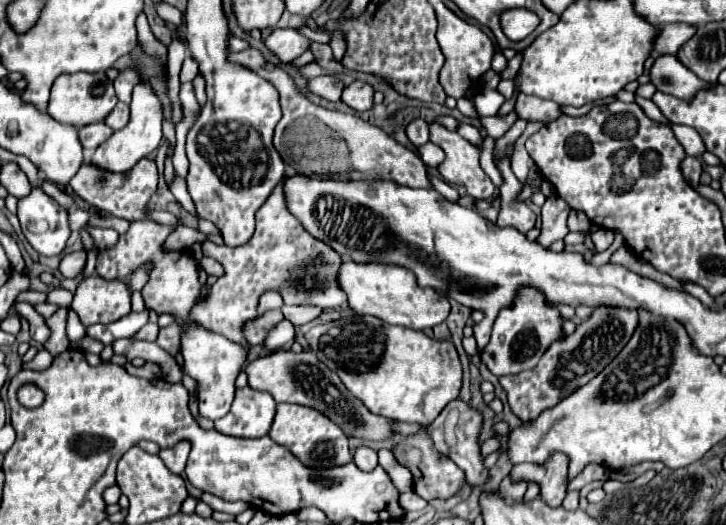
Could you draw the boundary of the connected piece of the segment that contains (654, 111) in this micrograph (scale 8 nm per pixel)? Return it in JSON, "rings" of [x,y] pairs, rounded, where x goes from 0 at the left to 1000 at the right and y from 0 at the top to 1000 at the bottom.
{"rings":[[[875,183],[875,194],[886,208],[888,217],[898,229],[908,234],[924,238],[924,234],[919,229],[917,223],[915,223],[915,219],[910,215],[908,206],[902,200],[902,196],[898,190]]]}

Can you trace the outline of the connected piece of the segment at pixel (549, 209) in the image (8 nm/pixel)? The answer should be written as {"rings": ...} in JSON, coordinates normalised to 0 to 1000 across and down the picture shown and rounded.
{"rings":[[[767,370],[753,377],[749,390],[745,394],[745,450],[740,453],[742,465],[756,469],[764,457],[778,453],[784,444],[781,432],[781,415],[787,398],[784,390]]]}

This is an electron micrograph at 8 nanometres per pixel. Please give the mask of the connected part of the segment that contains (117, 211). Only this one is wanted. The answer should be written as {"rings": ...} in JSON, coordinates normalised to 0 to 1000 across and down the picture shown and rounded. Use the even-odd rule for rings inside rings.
{"rings":[[[208,301],[191,305],[191,312],[186,312],[186,320],[180,320],[180,328],[169,328],[169,331],[142,328],[142,320],[131,320],[123,305],[114,305],[109,328],[98,339],[95,354],[101,358],[101,366],[109,377],[114,377],[117,385],[123,385],[125,392],[131,392],[139,404],[150,404],[150,408],[156,408],[161,415],[172,415],[172,419],[213,419],[216,427],[230,427],[230,430],[241,434],[244,415],[238,408],[202,400],[205,377],[216,362],[216,343],[219,343],[219,328]]]}

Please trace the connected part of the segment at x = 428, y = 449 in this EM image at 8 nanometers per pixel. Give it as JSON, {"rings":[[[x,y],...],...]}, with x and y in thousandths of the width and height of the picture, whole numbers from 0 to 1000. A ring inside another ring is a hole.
{"rings":[[[572,827],[563,830],[558,842],[547,846],[541,857],[544,872],[558,884],[569,907],[572,907],[572,937],[585,949],[585,952],[596,952],[596,949],[618,949],[624,945],[638,922],[640,922],[640,903],[638,895],[624,884],[624,876],[607,869],[599,853],[596,853],[596,838],[588,827]]]}

